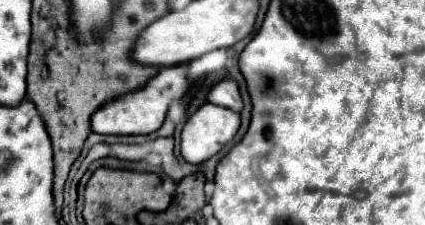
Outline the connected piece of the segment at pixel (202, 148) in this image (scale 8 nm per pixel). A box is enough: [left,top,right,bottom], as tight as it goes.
[181,103,239,165]

